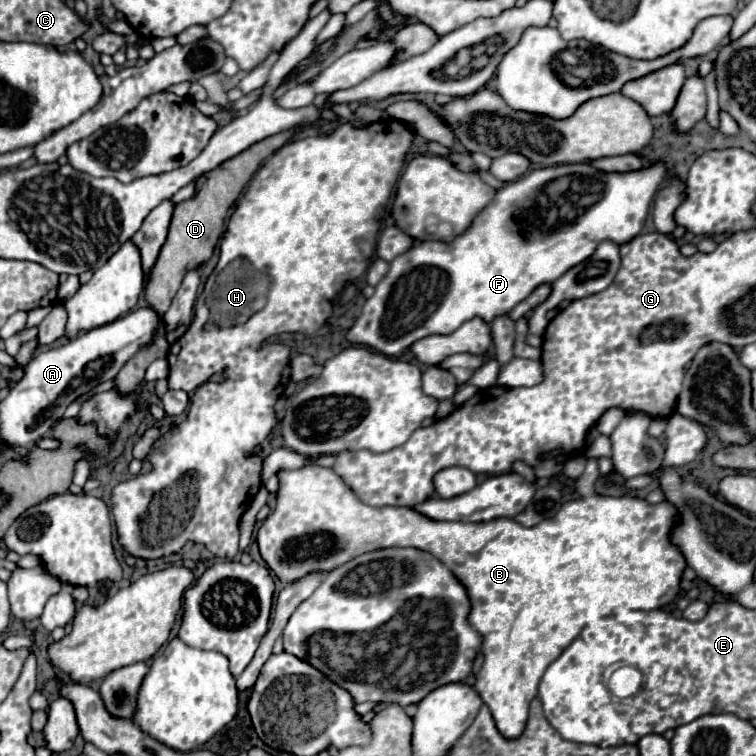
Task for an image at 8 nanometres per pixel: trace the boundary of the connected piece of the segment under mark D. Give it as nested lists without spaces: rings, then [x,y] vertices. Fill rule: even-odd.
[[[292,130],[288,132],[280,132],[276,136],[270,136],[262,142],[256,142],[254,146],[250,146],[248,150],[244,150],[242,154],[222,162],[218,168],[214,168],[212,172],[206,172],[204,176],[200,176],[198,184],[196,184],[196,194],[190,200],[184,200],[176,206],[174,216],[172,216],[172,224],[170,224],[170,232],[168,238],[160,250],[160,256],[156,260],[156,264],[152,266],[152,272],[148,274],[148,282],[144,288],[144,298],[148,302],[148,306],[162,318],[164,312],[168,310],[174,294],[178,292],[182,278],[188,270],[196,270],[200,268],[204,262],[210,260],[214,246],[218,242],[218,238],[224,232],[224,220],[226,214],[230,210],[230,206],[236,202],[236,198],[240,196],[242,188],[248,184],[248,180],[254,176],[254,172],[258,170],[258,166],[270,156],[274,154],[282,144],[288,142],[288,138],[294,136]]]

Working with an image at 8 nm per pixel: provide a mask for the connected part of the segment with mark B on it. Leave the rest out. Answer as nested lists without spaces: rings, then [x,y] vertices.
[[[304,466],[300,470],[292,470],[292,472],[278,472],[280,478],[280,488],[278,488],[278,504],[272,510],[272,514],[264,520],[264,524],[258,528],[258,548],[260,548],[260,556],[264,558],[264,562],[270,566],[270,570],[280,578],[280,582],[284,584],[292,584],[300,578],[304,578],[308,572],[330,572],[342,564],[346,564],[348,560],[354,560],[356,556],[364,554],[364,552],[372,552],[372,550],[380,550],[380,548],[396,548],[396,546],[412,546],[412,548],[420,548],[424,552],[430,552],[432,556],[436,556],[444,566],[452,568],[454,576],[460,580],[460,584],[464,584],[468,598],[470,598],[470,614],[468,614],[468,622],[470,626],[480,632],[482,636],[482,654],[484,654],[484,664],[480,668],[480,680],[476,674],[476,692],[480,694],[482,702],[490,708],[496,728],[500,730],[502,736],[506,738],[518,738],[526,726],[528,720],[528,706],[532,702],[532,698],[536,698],[538,694],[538,682],[540,676],[544,674],[544,670],[548,668],[548,664],[552,664],[552,660],[556,660],[556,656],[560,656],[560,652],[564,652],[564,648],[568,648],[568,644],[582,632],[582,628],[600,618],[600,616],[610,616],[616,614],[618,608],[632,608],[632,610],[656,610],[662,608],[666,604],[670,604],[676,594],[680,592],[680,576],[686,568],[686,560],[682,556],[682,552],[670,544],[668,540],[668,532],[674,524],[674,520],[678,520],[676,508],[668,502],[660,502],[660,504],[648,504],[646,500],[640,498],[632,498],[632,496],[600,496],[600,494],[592,494],[592,496],[584,496],[578,500],[570,500],[566,504],[562,504],[560,512],[556,512],[556,516],[552,516],[552,520],[542,520],[538,526],[526,528],[520,526],[516,520],[512,518],[500,518],[500,520],[490,520],[490,522],[436,522],[436,520],[428,520],[428,516],[416,512],[414,508],[374,508],[368,506],[364,502],[360,502],[356,498],[356,494],[340,480],[338,474],[334,474],[334,470],[330,468],[322,468],[322,466]]]

